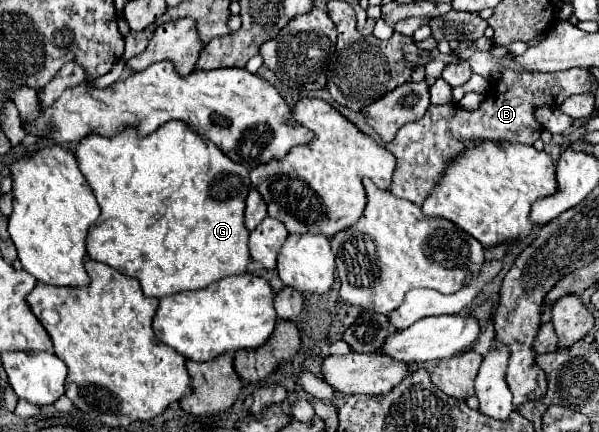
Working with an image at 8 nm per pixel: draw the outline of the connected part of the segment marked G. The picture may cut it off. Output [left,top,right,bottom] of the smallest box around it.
[75,121,251,297]

